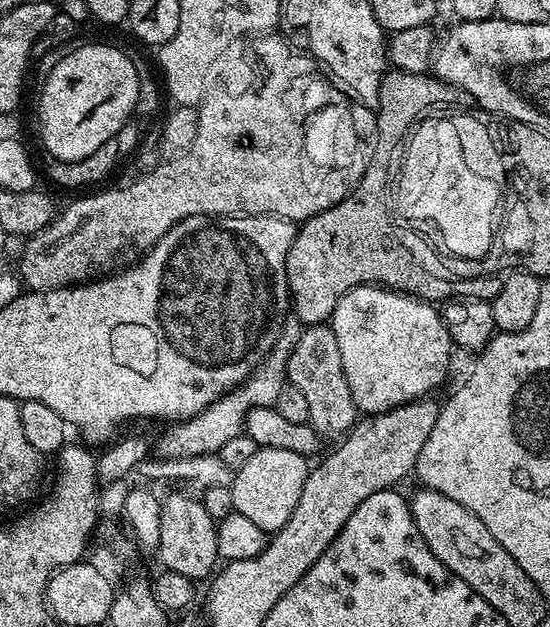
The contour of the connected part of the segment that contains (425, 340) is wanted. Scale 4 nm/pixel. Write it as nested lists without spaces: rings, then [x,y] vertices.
[[[358,285],[355,289],[350,289],[337,303],[337,307],[333,311],[329,324],[333,332],[337,335],[337,347],[341,347],[341,363],[345,371],[345,379],[351,388],[351,398],[355,400],[356,410],[362,411],[364,414],[374,415],[376,413],[384,413],[390,409],[395,409],[398,405],[407,405],[411,401],[426,398],[447,377],[447,368],[451,365],[453,346],[451,344],[449,331],[443,326],[440,310],[434,304],[426,301],[416,301],[414,297],[396,293],[378,285]]]

